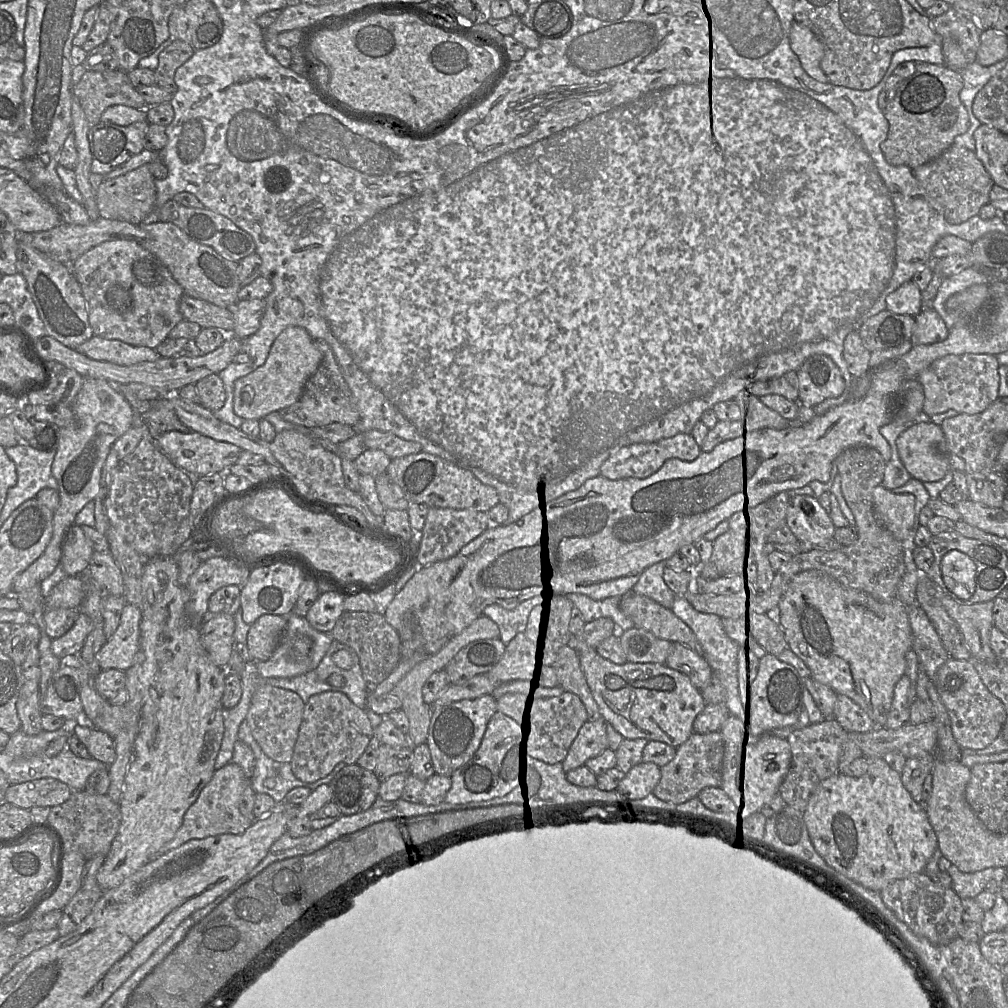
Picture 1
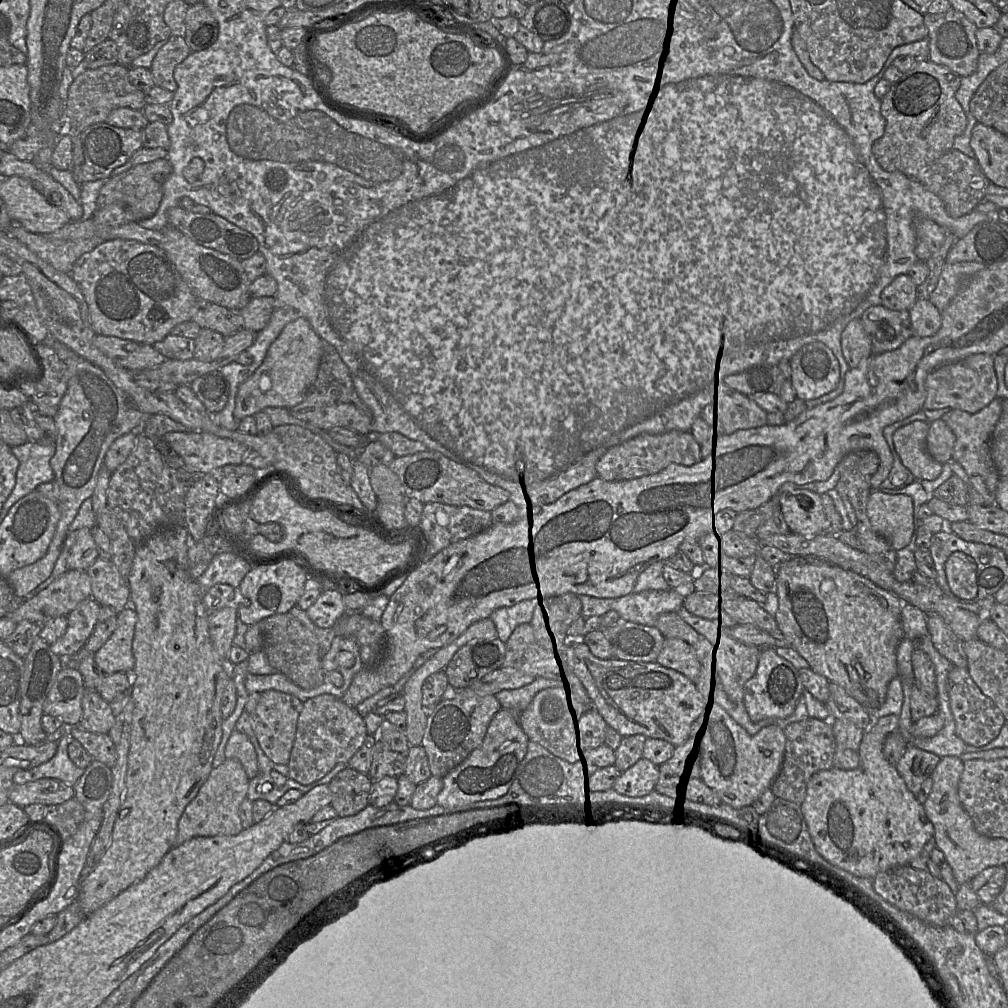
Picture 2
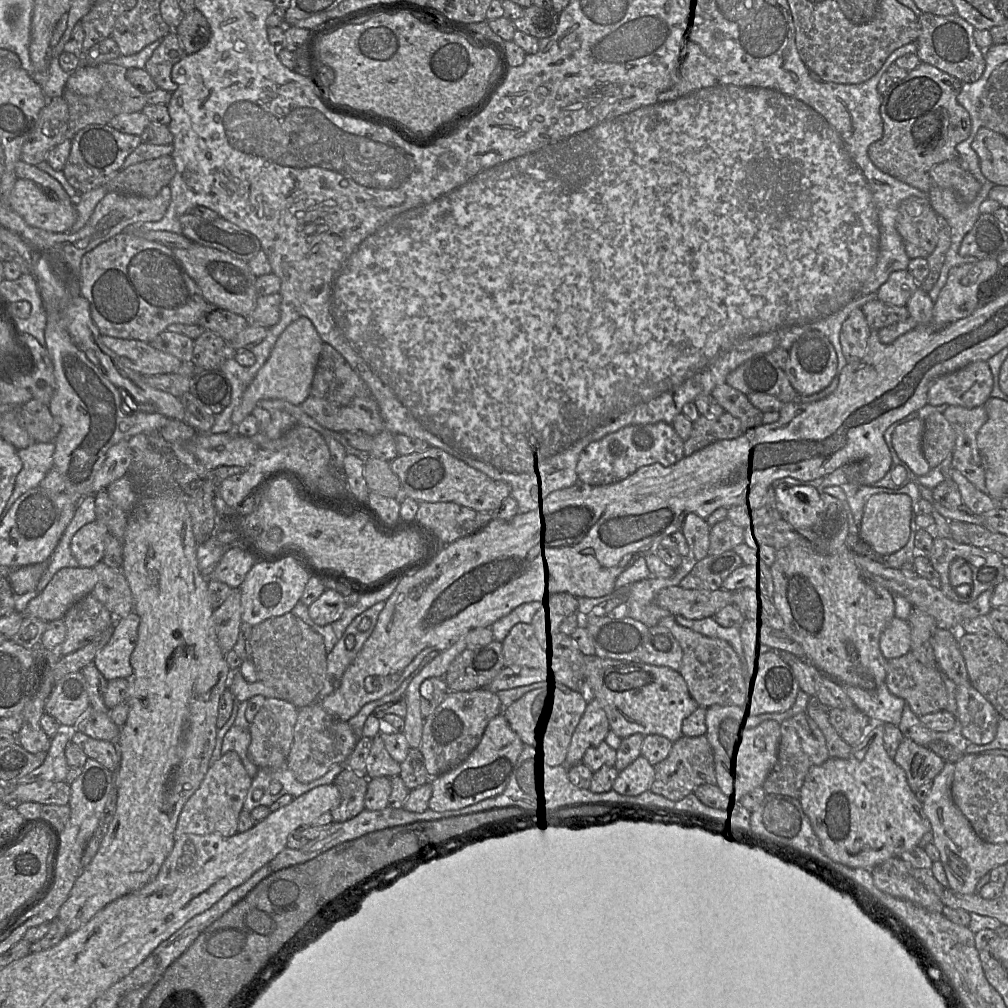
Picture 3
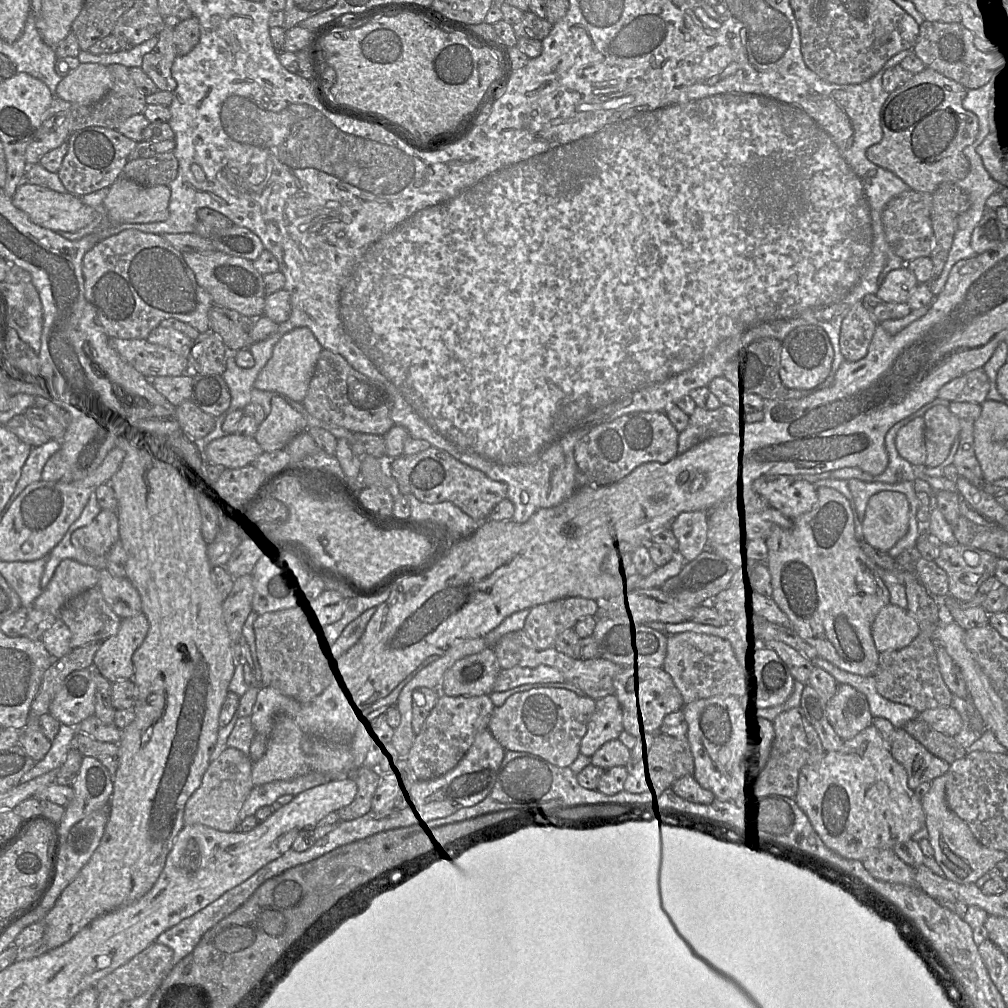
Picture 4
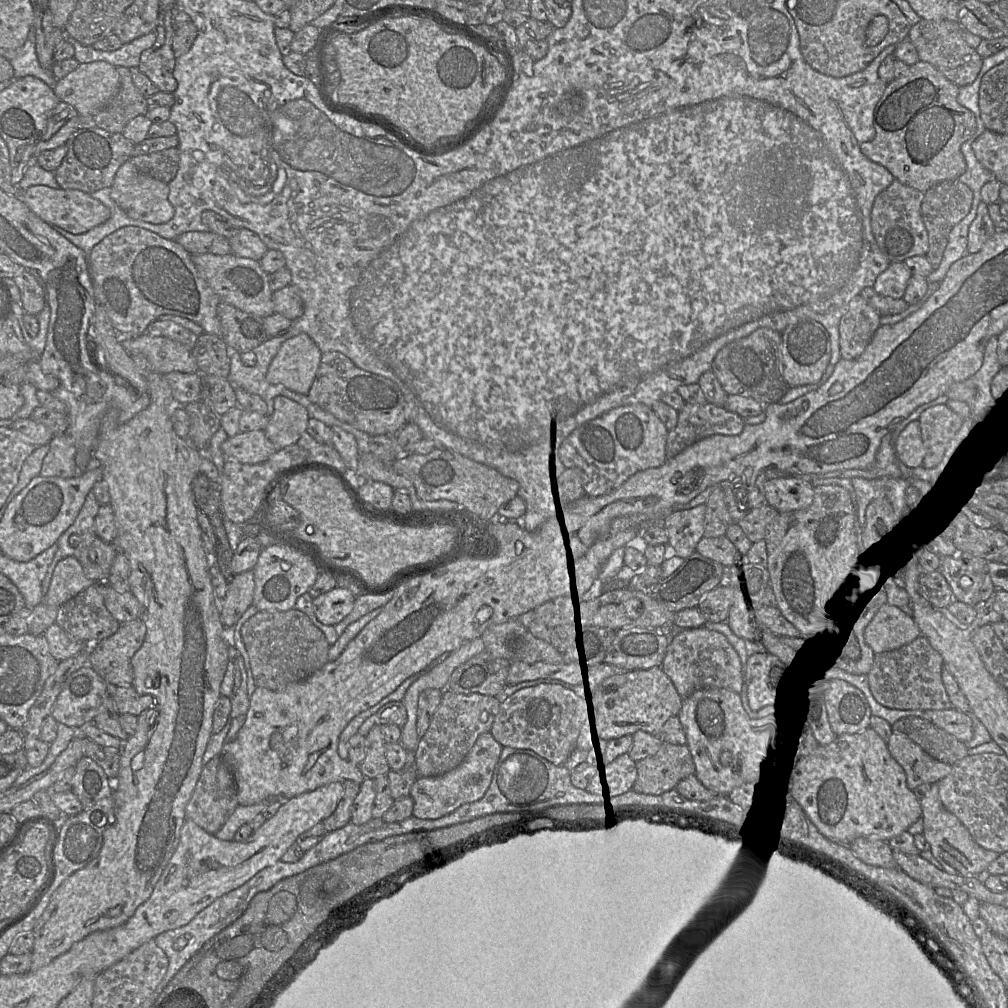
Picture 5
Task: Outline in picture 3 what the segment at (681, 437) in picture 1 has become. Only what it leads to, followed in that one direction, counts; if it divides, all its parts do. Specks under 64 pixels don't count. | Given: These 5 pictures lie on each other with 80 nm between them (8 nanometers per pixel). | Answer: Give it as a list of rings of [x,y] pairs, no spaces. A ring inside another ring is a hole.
[[[671,424],[626,425],[585,446],[580,454],[578,472],[582,484],[606,485],[629,477],[643,466],[654,463],[669,466],[683,457],[683,441]]]

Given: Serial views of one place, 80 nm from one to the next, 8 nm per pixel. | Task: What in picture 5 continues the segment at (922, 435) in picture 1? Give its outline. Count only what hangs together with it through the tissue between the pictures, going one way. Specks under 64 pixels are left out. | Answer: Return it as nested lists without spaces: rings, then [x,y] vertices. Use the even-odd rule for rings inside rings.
[[[918,420],[907,425],[896,440],[898,459],[907,467],[916,468],[923,464],[926,449]]]

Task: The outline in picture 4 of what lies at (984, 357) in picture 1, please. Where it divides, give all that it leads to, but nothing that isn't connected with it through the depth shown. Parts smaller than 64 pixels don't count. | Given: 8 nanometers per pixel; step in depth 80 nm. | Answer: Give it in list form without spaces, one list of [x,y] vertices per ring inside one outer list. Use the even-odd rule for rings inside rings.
[[[983,367],[972,370],[945,384],[938,392],[938,398],[949,402],[982,404],[989,392],[990,384]]]

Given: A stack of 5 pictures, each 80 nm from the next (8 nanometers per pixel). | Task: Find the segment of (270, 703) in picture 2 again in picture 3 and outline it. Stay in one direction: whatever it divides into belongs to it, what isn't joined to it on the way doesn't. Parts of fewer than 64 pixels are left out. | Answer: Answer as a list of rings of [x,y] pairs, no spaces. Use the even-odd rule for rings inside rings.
[[[266,698],[249,726],[251,742],[248,747],[248,756],[258,768],[286,767],[286,759],[293,742],[293,729],[298,710],[296,706],[286,700]]]

